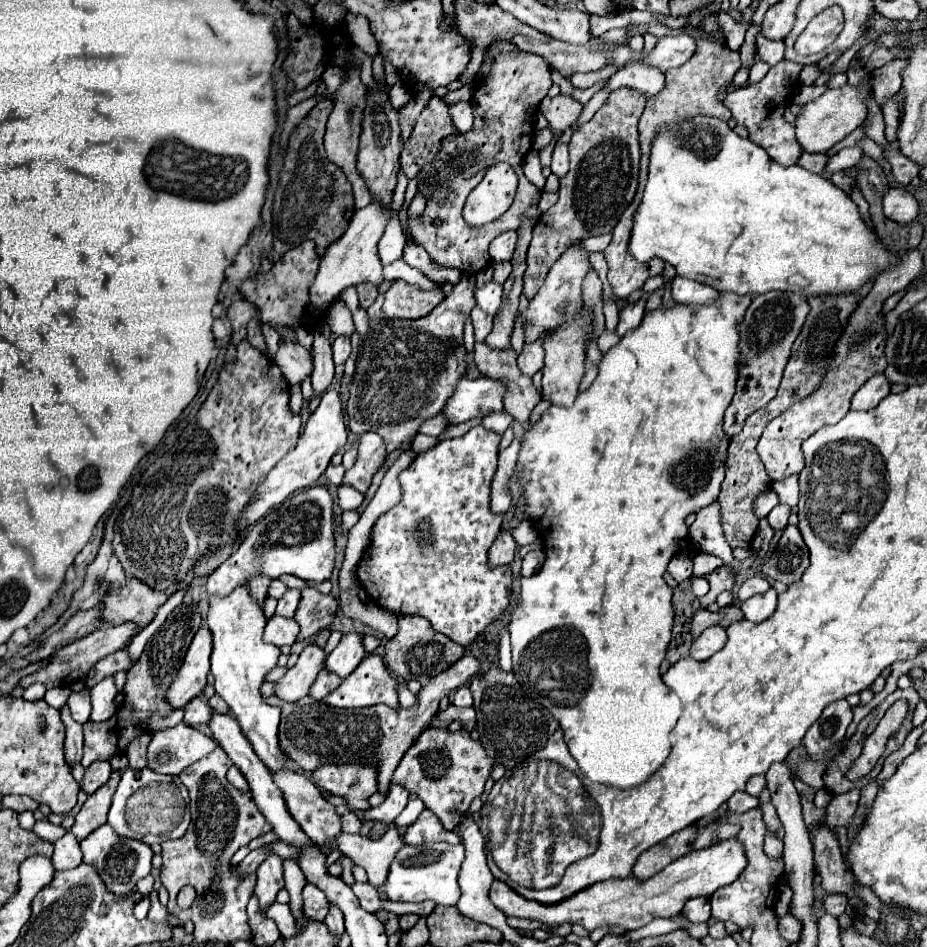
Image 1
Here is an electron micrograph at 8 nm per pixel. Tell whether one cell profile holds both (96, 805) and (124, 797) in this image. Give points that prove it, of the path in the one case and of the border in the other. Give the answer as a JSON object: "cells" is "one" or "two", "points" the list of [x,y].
{"cells":"two","points":[[107,823],[108,813],[111,809],[113,796],[115,795],[115,792],[117,791],[117,786],[120,782],[121,773]]}

